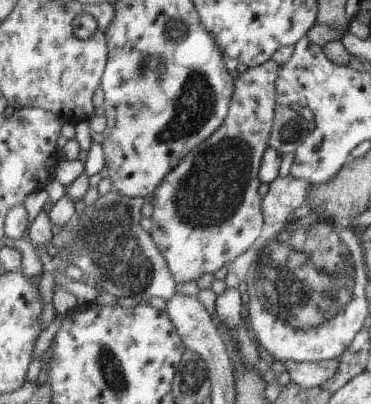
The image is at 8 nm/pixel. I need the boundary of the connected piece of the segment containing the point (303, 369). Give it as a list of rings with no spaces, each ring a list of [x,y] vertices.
[[[339,358],[318,362],[285,360],[283,363],[288,374],[291,376],[292,383],[299,384],[304,388],[312,388],[335,375]]]

